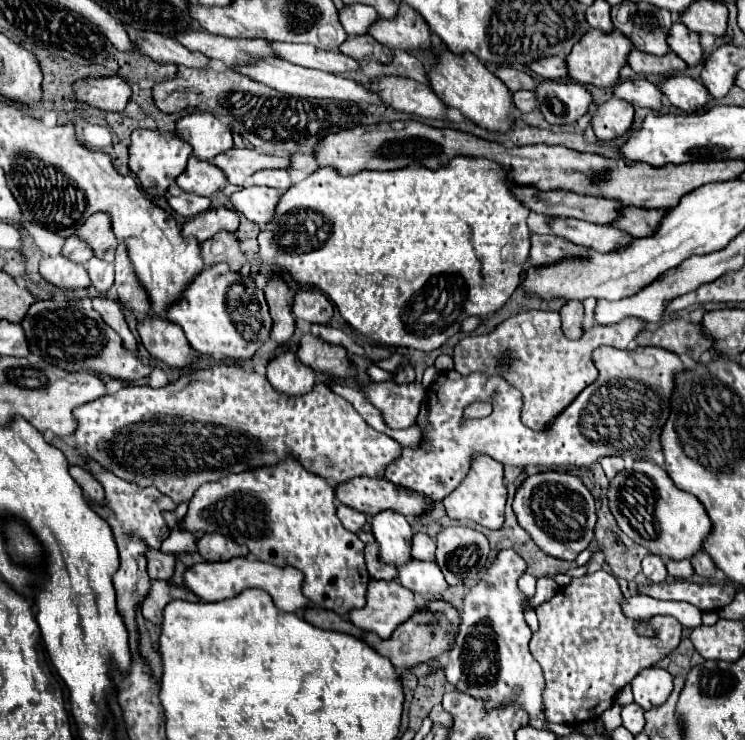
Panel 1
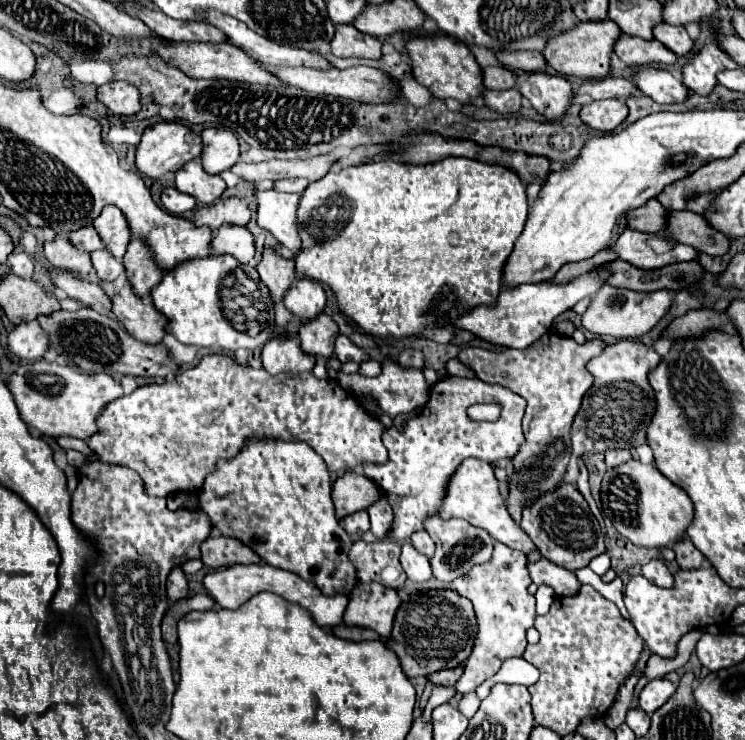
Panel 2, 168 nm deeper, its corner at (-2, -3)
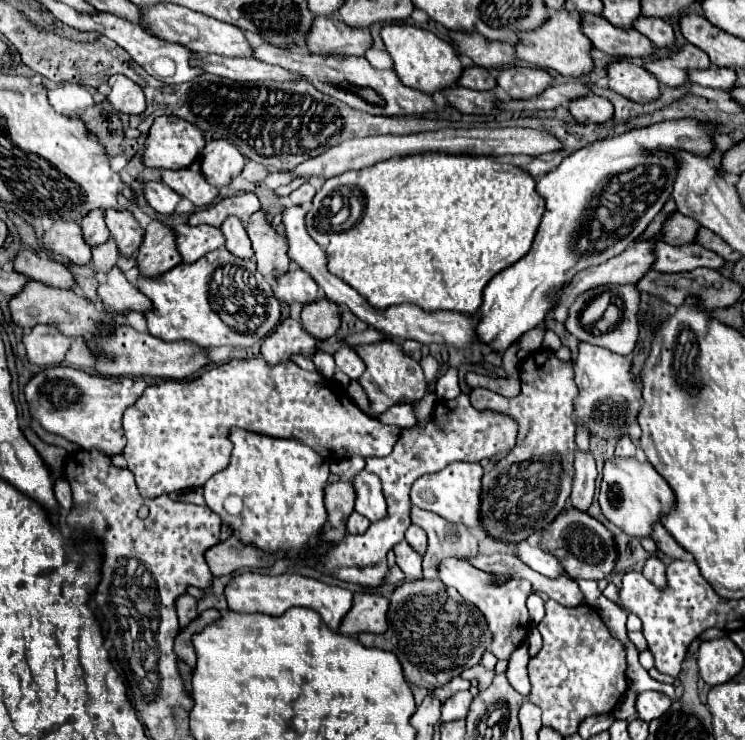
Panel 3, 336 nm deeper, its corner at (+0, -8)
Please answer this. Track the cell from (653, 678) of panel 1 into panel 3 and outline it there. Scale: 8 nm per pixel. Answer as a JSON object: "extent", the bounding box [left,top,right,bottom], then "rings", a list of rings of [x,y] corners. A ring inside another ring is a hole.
{"extent":[637,691,671,723],"rings":[[[645,691],[637,697],[637,715],[647,723],[667,713],[669,707],[671,707],[671,699],[659,691]]]}

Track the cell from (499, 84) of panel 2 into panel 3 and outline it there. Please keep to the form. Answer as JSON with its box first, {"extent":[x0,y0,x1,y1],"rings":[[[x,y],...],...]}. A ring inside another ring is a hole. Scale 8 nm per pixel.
{"extent":[457,67,497,91],"rings":[[[465,67],[461,77],[457,79],[457,85],[461,87],[467,87],[467,89],[475,89],[475,91],[491,91],[497,83],[495,83],[495,77],[485,71],[483,67]]]}

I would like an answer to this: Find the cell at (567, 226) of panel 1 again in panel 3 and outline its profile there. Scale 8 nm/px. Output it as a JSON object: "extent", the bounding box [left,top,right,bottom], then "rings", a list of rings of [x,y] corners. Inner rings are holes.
{"extent":[653,241,725,273],"rings":[[[663,241],[657,243],[657,265],[653,265],[653,269],[661,273],[685,273],[697,267],[709,267],[719,271],[725,267],[725,259],[697,243],[683,247],[673,247]]]}

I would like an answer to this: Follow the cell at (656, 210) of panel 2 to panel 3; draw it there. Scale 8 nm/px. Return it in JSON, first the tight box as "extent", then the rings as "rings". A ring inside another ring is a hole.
{"extent":[661,213,699,245],"rings":[[[675,213],[661,229],[661,239],[669,245],[685,245],[685,243],[695,243],[699,223],[691,217],[685,217],[681,213]]]}

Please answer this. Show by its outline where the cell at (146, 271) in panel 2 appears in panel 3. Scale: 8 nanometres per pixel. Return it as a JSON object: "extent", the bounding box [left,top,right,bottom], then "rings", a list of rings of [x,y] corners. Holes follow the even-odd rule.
{"extent":[137,221,181,277],"rings":[[[151,221],[145,229],[145,239],[139,249],[137,267],[145,277],[157,277],[181,263],[175,245],[175,233],[161,221]]]}

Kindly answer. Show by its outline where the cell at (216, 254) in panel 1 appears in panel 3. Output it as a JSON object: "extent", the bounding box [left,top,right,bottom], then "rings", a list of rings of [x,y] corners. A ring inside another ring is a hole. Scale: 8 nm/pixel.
{"extent":[221,217,253,259],"rings":[[[227,217],[221,225],[221,231],[225,233],[225,249],[241,259],[251,259],[253,257],[253,249],[251,249],[251,241],[247,237],[247,231],[241,223],[241,219],[237,217]]]}

